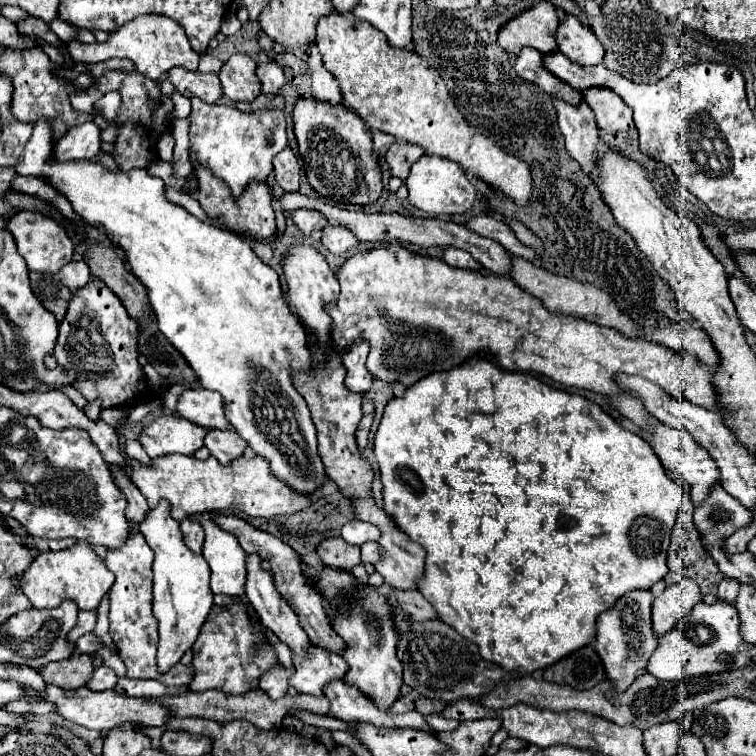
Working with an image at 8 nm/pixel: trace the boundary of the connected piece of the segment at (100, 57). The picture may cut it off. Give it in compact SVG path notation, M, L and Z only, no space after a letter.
M137 17L133 21L121 25L121 29L115 29L113 33L109 33L109 39L105 43L79 43L79 41L71 41L69 45L69 53L73 57L73 61L87 61L87 63L99 63L111 57L125 57L131 59L137 67L137 71L153 81L157 81L161 75L165 75L169 69L173 67L185 67L189 71L197 69L199 63L199 55L193 53L189 39L185 37L185 31L181 31L181 27L167 19L167 17Z

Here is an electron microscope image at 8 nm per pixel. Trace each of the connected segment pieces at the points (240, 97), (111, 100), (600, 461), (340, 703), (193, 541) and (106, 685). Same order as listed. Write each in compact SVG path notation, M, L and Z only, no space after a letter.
M231 55L219 71L223 93L231 101L251 101L261 93L261 83L257 77L257 63L245 55Z
M117 91L113 93L107 93L105 97L101 97L97 103L95 103L95 109L97 113L107 121L107 123L113 123L117 119L117 109L121 105L121 95Z
M473 355L457 369L423 377L401 397L387 401L375 433L373 453L381 473L385 513L411 541L419 543L427 551L425 577L417 583L421 595L437 609L443 623L477 643L481 657L491 663L499 663L505 671L529 675L587 645L595 635L595 619L601 611L613 607L615 601L631 589L651 589L667 573L667 549L681 509L681 489L677 481L671 479L669 471L661 465L653 447L645 439L623 429L597 403L587 397L585 401L577 401L577 395L543 385L529 373L509 373L489 359Z
M331 681L323 691L331 703L329 715L335 719L347 723L371 723L385 729L421 729L435 735L435 731L427 725L421 713L383 713L375 709L375 705L367 697L363 697L361 691L353 689L351 685L345 685L345 681Z
M183 519L183 521L181 521L181 533L183 533L185 545L187 545L193 553L201 553L201 551L203 551L205 533L203 533L201 523L191 521L191 519Z
M101 665L93 671L93 677L89 679L87 687L93 691L107 691L107 689L113 689L115 683L117 683L117 675L109 667Z

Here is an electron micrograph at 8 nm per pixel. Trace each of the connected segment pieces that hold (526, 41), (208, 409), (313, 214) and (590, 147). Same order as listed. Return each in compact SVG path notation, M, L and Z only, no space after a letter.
M537 1L531 9L515 15L501 27L499 45L507 53L519 53L521 47L535 47L541 53L557 51L555 29L559 17L549 1Z
M185 389L177 403L177 413L195 425L229 429L229 421L225 421L225 401L217 391L207 389Z
M297 209L293 213L293 223L305 233L305 235L311 235L313 231L319 231L327 225L327 219L321 217L321 213L317 211L311 211L311 209Z
M551 95L551 101L557 111L557 121L569 155L579 161L581 169L589 175L595 169L599 143L599 129L593 109L589 109L585 99L581 99L581 105L565 105L565 101Z

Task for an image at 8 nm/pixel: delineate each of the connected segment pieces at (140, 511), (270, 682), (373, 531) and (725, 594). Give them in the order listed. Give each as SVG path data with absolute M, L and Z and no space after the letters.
M109 465L109 467L111 467L111 471L113 471L115 483L121 487L121 491L123 491L125 497L127 497L125 517L127 517L127 521L133 525L133 529L139 529L139 523L145 521L145 517L147 517L147 513L149 513L147 501L145 501L145 497L141 495L141 491L121 473L121 469L117 469L115 465Z
M275 667L271 671L267 671L261 681L259 687L271 697L271 699L281 699L287 695L287 679L291 677L291 669L287 667Z
M349 521L345 523L341 537L351 545L363 545L365 541L379 541L381 531L377 529L377 525L367 521Z
M725 577L725 579L719 583L719 599L725 601L725 603L733 603L735 597L737 597L737 591L739 591L739 581L737 581L737 579Z

